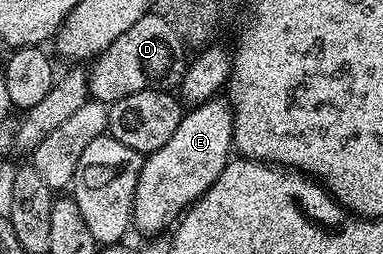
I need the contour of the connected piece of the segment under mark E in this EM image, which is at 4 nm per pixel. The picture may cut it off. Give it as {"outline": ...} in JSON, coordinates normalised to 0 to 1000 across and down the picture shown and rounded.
{"outline":[[[564,386],[480,437],[473,496],[462,496],[452,543],[376,626],[342,846],[350,909],[384,929],[426,913],[436,894],[439,909],[530,756],[567,717],[577,669],[587,669],[608,614],[608,465],[601,421],[577,394]]]}

